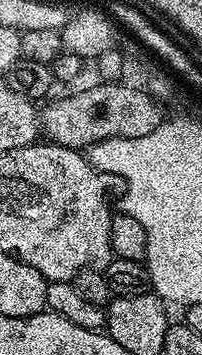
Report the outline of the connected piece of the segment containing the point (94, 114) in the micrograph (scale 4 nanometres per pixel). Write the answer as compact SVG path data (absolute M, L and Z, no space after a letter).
M124 83L99 84L103 85L83 89L80 93L71 93L68 97L59 97L56 101L48 100L44 109L42 106L39 113L41 133L50 144L83 151L98 141L114 137L137 139L159 128L160 102Z

